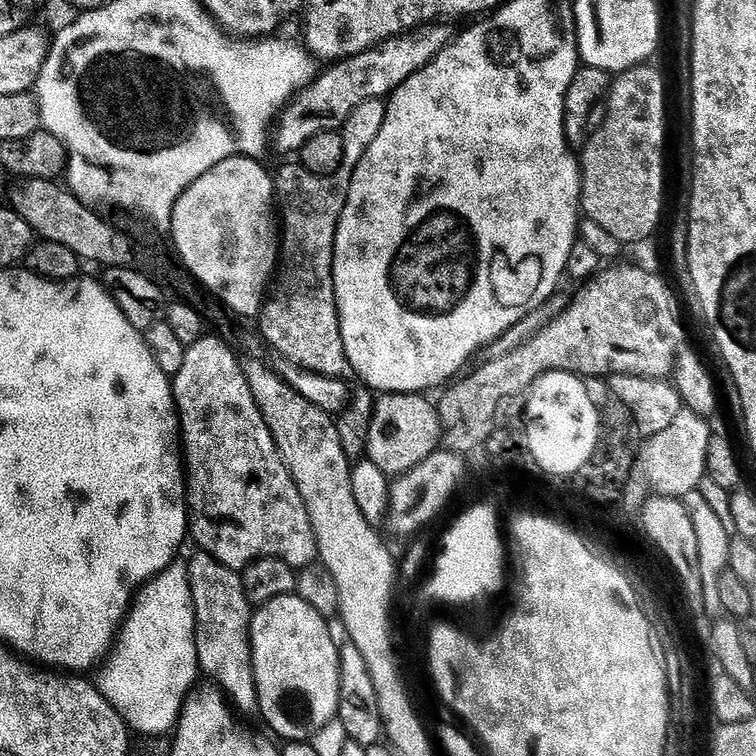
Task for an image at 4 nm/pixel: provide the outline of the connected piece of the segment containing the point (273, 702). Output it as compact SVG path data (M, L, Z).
M295 594L274 598L274 602L259 605L252 618L252 677L256 680L256 699L258 701L259 715L264 715L264 720L281 736L284 742L308 742L315 738L324 727L338 716L338 702L340 701L340 649L338 640L332 637L328 629L329 621L314 606L310 606L302 597Z

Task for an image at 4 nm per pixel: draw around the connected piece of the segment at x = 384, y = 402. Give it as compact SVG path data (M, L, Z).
M394 392L375 401L369 426L366 460L378 465L389 478L397 478L434 454L442 444L440 413L424 394Z

